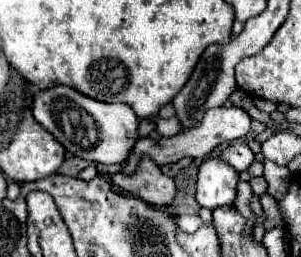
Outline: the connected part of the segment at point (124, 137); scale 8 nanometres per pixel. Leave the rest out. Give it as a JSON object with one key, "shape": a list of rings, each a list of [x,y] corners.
{"shape":[[[56,85],[46,91],[36,93],[32,113],[36,121],[48,129],[72,155],[104,163],[104,165],[116,165],[122,163],[128,153],[132,151],[134,143],[138,141],[138,117],[130,109],[130,105],[124,103],[100,103],[94,101],[82,93],[78,93],[72,87]]]}

